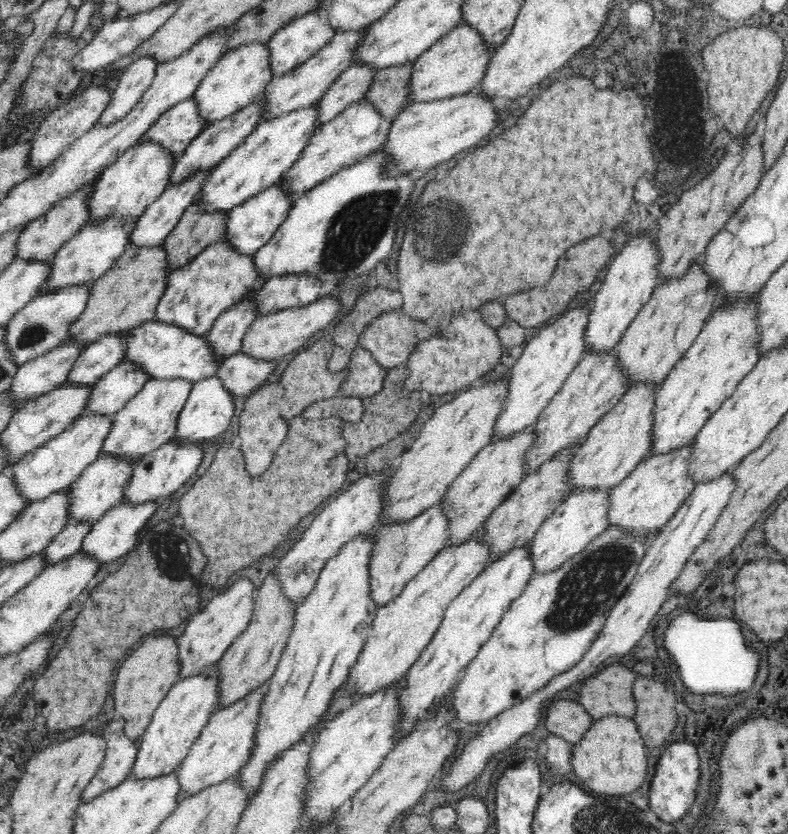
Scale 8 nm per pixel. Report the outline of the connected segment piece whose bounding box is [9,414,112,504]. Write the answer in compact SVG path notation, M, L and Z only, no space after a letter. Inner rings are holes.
M108 414L80 415L64 432L32 452L27 452L15 465L11 465L9 473L13 476L13 482L16 483L16 490L20 493L20 497L32 504L32 502L44 501L48 496L70 487L80 477L82 471L101 454L101 446L111 427L111 422L112 415Z

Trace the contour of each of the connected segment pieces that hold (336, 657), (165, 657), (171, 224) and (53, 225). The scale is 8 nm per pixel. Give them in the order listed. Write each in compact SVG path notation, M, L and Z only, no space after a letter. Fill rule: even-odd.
M368 532L356 534L350 542L345 542L344 546L340 547L340 552L334 558L325 562L317 576L314 588L297 605L292 635L288 639L275 673L268 681L268 693L264 696L263 706L260 706L256 745L252 748L248 764L245 764L237 774L246 789L248 800L251 800L260 786L264 771L268 768L268 762L276 758L284 749L288 749L288 746L298 742L327 711L333 694L347 679L366 644L367 636L372 633L377 608L371 596L369 561L375 542L368 539L367 534Z
M152 636L142 642L120 666L114 682L114 702L118 718L123 720L124 733L140 738L171 686L180 680L180 654L172 636Z
M212 168L204 172L192 174L191 178L186 181L178 182L176 185L169 184L164 192L152 203L145 208L144 214L141 214L133 226L128 238L128 246L159 246L164 242L165 236L176 226L180 220L181 214L188 208L188 205L194 204L199 195L203 182Z
M94 181L83 185L74 194L55 202L46 214L29 221L17 236L14 259L21 258L24 261L37 262L51 261L56 251L88 224L87 198L92 186L94 186Z

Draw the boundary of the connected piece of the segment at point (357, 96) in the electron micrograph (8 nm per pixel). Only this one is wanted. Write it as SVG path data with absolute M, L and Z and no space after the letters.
M350 65L350 68L346 68L332 84L329 84L316 102L317 124L330 122L352 103L364 99L376 71L362 66Z

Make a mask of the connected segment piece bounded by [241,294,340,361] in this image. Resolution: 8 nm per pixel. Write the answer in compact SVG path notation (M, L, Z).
M330 294L330 296L324 296L324 298L310 302L308 306L282 310L278 313L266 314L264 317L256 316L241 342L241 353L264 361L288 356L288 354L302 348L315 332L332 322L332 318L339 312L339 300Z

